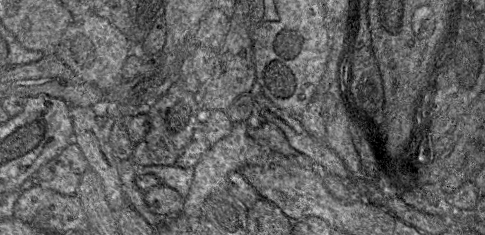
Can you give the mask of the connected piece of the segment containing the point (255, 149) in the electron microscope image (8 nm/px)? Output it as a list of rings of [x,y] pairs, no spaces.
[[[250,122],[234,123],[231,133],[216,142],[194,166],[194,176],[188,195],[184,198],[182,214],[202,216],[202,206],[213,193],[228,190],[228,175],[240,171],[246,165],[263,165],[272,150],[267,143],[257,136],[257,124]]]

